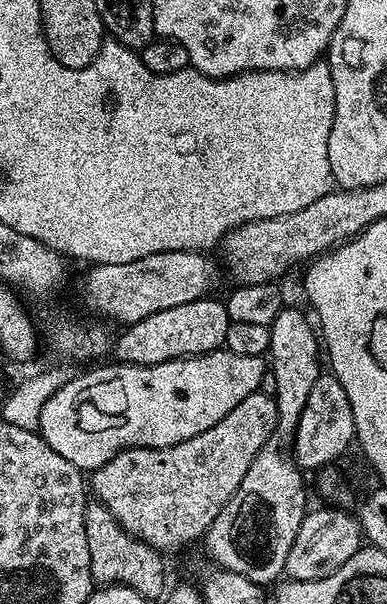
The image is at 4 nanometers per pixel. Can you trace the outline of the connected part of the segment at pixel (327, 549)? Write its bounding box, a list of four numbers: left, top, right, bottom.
[284,507,363,581]

